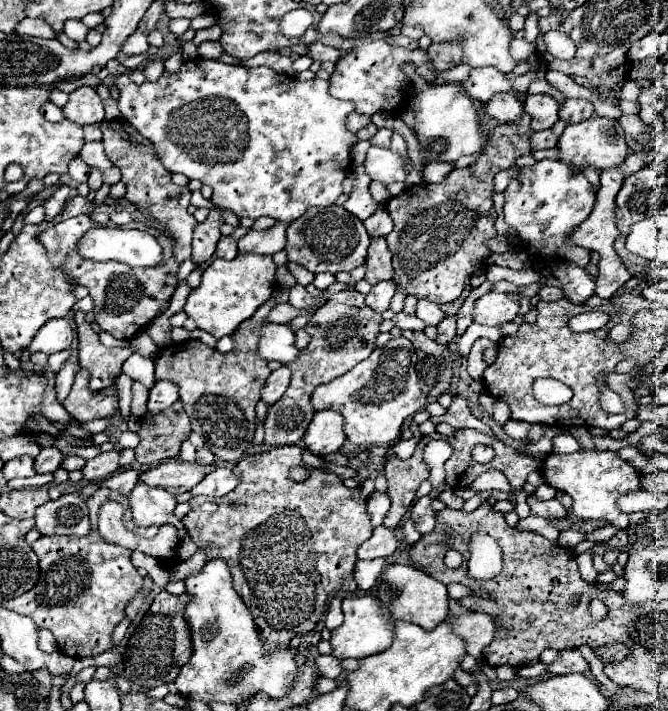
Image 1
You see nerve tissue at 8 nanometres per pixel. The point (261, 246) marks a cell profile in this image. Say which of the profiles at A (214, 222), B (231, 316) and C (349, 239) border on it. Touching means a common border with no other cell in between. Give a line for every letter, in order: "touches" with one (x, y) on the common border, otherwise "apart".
A: apart
B: touches (255, 253)
C: touches (285, 235)

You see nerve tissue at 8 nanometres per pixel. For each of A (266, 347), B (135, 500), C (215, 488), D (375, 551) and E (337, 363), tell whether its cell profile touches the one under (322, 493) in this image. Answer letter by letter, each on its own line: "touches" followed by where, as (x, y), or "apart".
A: apart
B: touches (184, 526)
C: touches (237, 481)
D: touches (363, 543)
E: touches (286, 445)

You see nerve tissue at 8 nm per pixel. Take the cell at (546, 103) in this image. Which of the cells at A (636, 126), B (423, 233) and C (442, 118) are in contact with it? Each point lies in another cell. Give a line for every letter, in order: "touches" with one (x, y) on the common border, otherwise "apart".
A: apart
B: touches (530, 120)
C: apart

